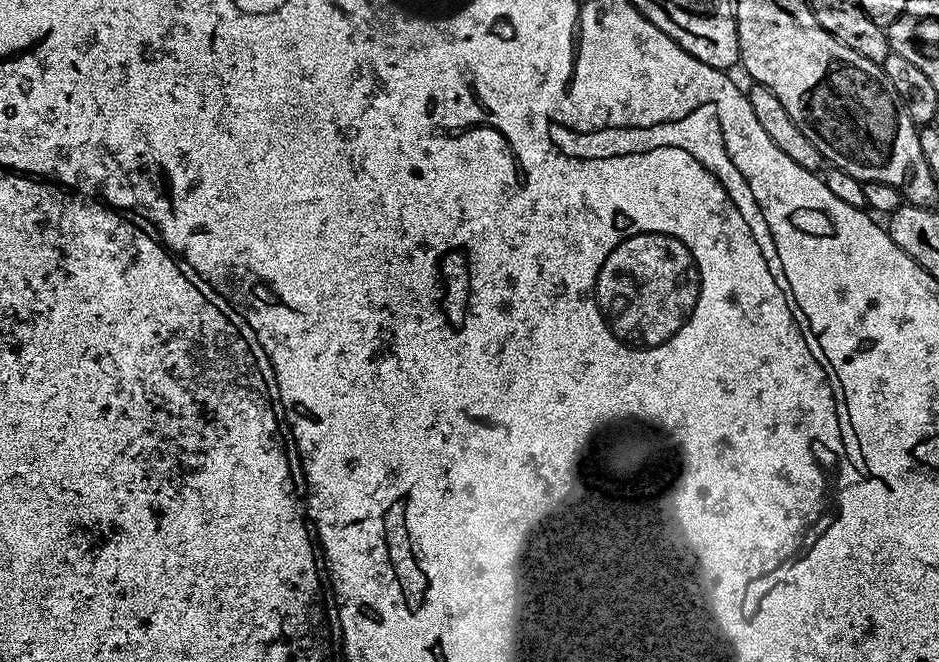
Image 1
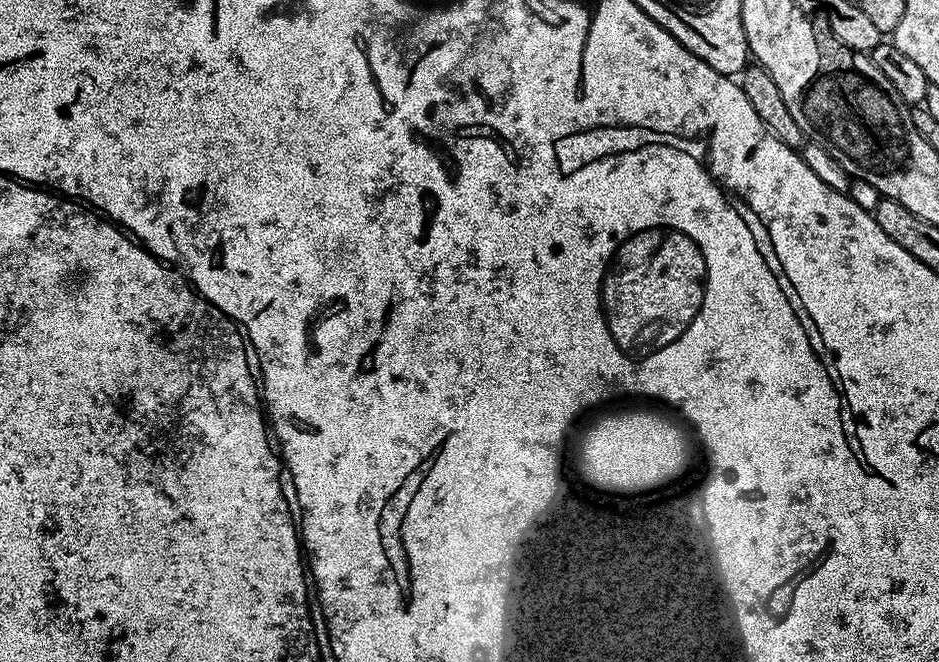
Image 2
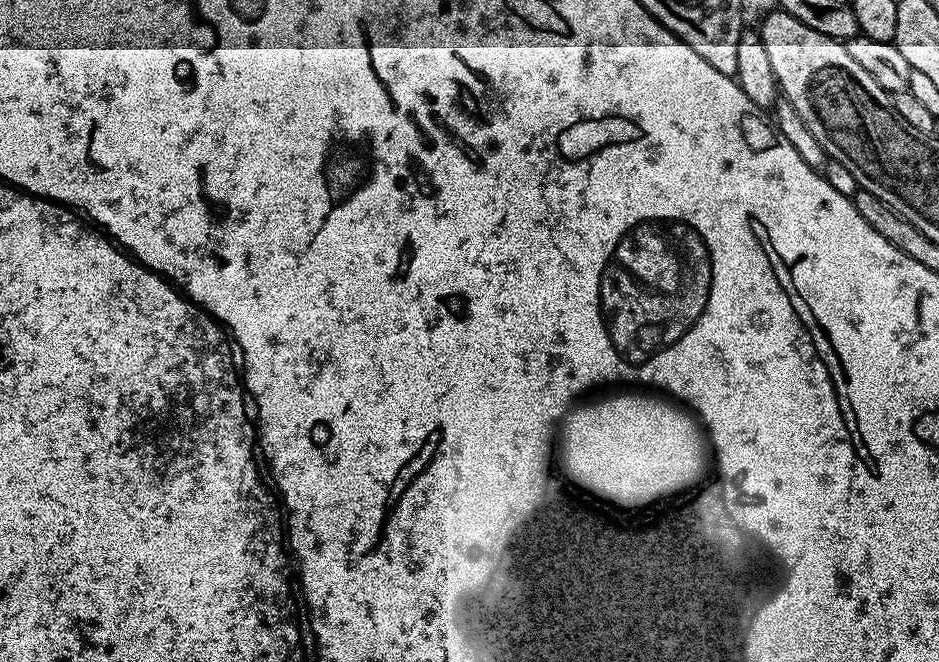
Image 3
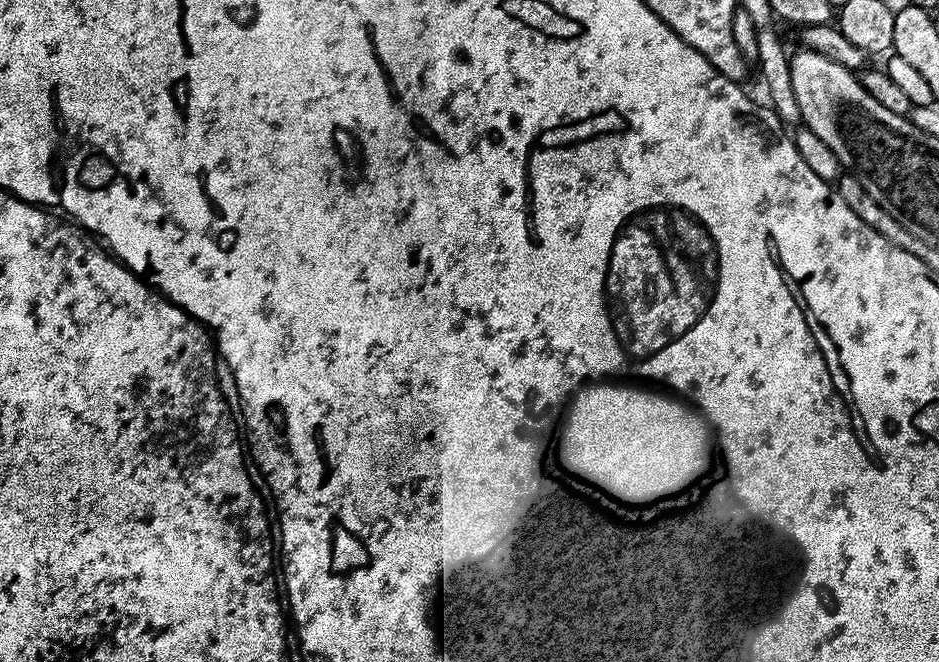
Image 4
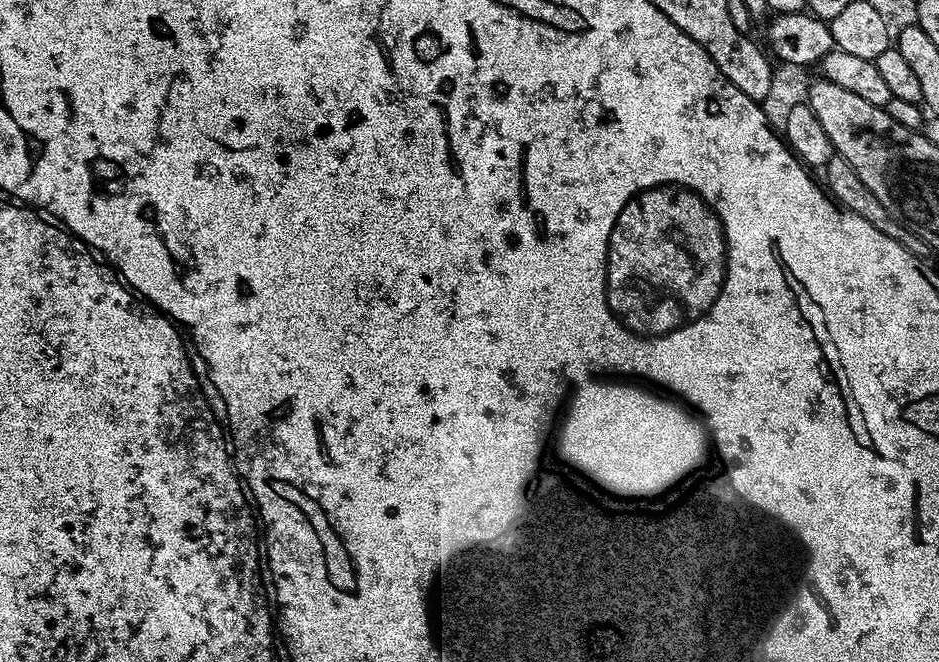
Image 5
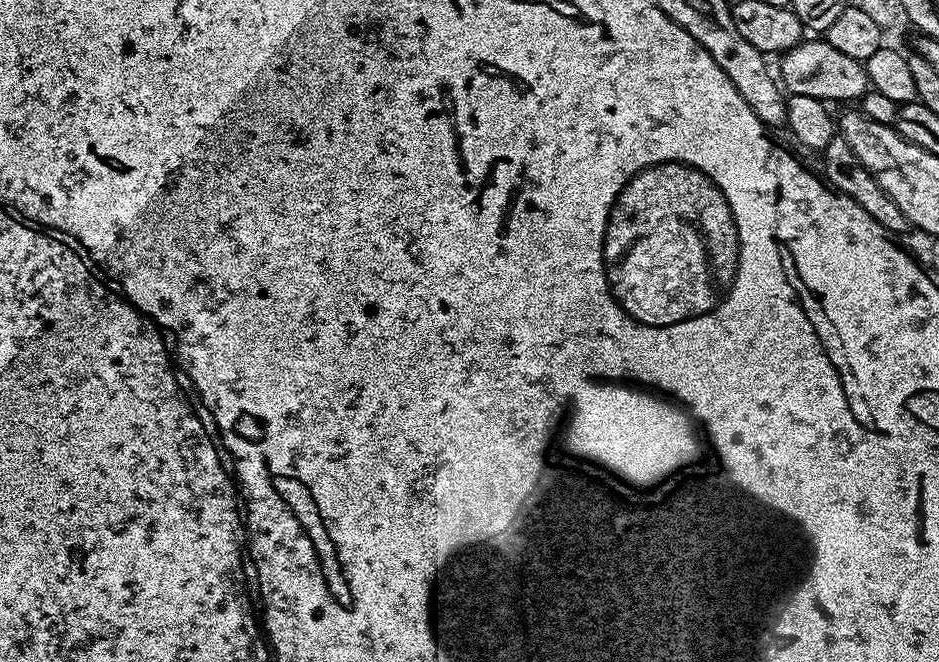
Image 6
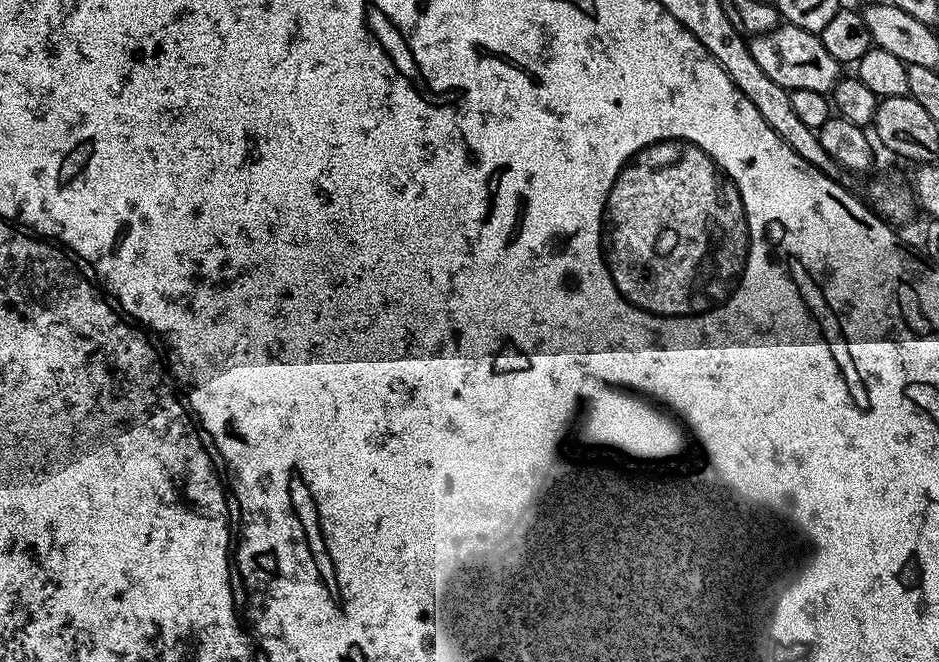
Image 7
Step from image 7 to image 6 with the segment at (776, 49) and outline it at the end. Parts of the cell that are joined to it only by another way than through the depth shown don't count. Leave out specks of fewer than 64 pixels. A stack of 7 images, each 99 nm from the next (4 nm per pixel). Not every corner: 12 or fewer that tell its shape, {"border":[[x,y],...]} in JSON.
{"border":[[827,39],[783,53],[793,96],[856,102],[870,88],[863,63]]}

